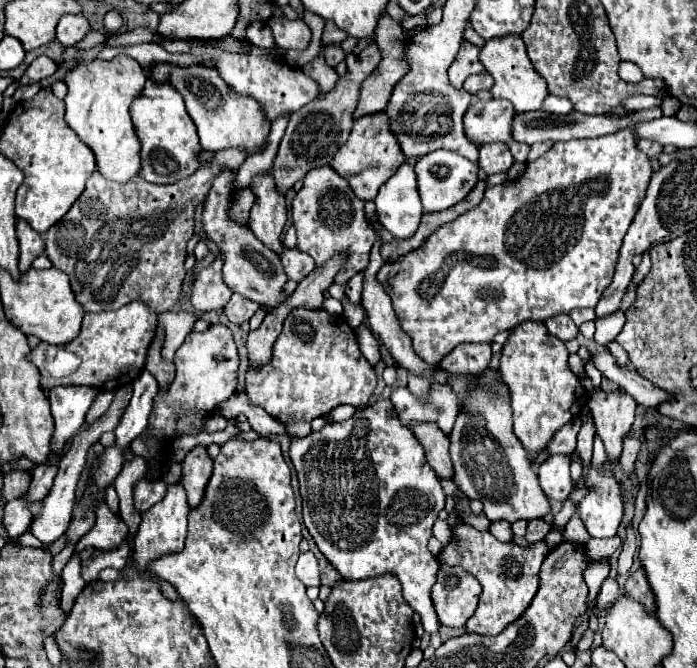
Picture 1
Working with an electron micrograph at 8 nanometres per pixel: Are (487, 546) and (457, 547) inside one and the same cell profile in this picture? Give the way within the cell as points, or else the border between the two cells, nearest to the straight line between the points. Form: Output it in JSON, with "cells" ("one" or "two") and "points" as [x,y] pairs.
{"cells":"one","points":[[472,546]]}

